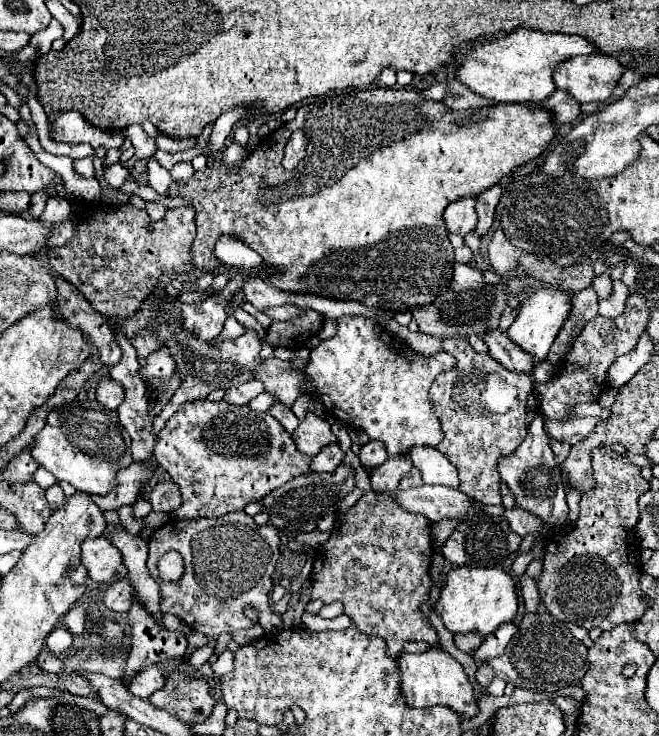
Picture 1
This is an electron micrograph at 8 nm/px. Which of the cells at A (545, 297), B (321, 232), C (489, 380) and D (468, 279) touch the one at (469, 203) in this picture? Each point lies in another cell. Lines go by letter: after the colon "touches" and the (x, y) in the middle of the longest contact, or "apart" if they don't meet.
A: apart
B: touches (449, 204)
C: apart
D: apart

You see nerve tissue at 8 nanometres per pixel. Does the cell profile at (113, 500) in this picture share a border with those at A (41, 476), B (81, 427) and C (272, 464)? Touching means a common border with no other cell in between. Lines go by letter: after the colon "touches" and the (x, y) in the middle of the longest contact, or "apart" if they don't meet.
A: apart
B: touches (115, 480)
C: touches (156, 461)

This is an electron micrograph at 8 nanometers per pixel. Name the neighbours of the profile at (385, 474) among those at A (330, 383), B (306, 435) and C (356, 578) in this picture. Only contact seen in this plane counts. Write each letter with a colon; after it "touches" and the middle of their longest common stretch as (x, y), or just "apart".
A: touches (398, 454)
B: apart
C: touches (381, 492)

